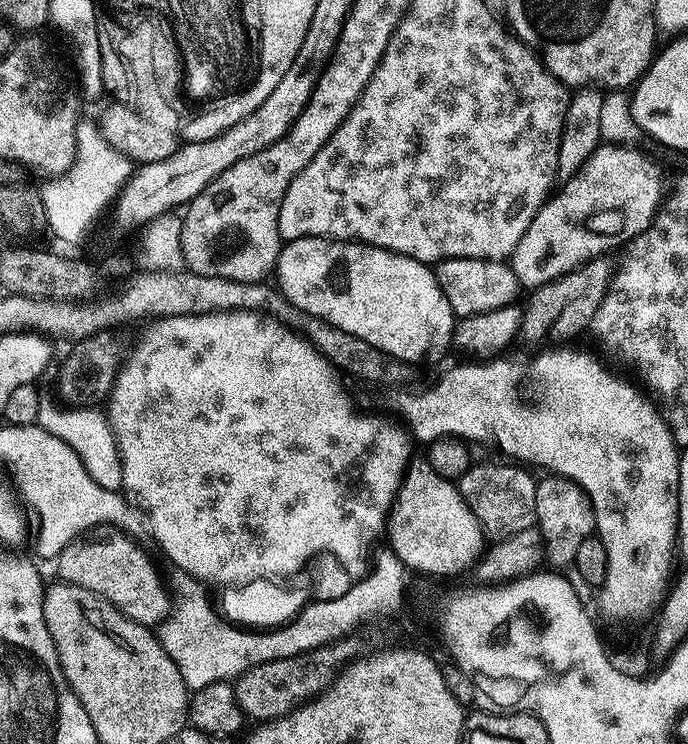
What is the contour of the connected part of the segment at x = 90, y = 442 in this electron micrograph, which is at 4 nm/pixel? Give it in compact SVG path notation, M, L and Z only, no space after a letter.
M41 399L36 423L50 434L54 434L54 438L62 438L62 442L66 442L66 446L70 446L70 450L74 450L74 454L78 454L78 458L82 458L82 466L86 466L86 474L90 474L90 478L94 478L94 482L98 482L98 486L111 492L120 492L124 486L122 462L107 415L99 407L59 406L60 408L58 408L57 401L53 400Z

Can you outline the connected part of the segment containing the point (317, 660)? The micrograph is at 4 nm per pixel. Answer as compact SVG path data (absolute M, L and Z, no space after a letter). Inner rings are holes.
M337 642L327 648L315 648L294 658L278 658L274 662L248 668L234 681L236 701L252 722L273 720L285 716L305 700L319 695L335 679L337 670L345 661L343 643Z

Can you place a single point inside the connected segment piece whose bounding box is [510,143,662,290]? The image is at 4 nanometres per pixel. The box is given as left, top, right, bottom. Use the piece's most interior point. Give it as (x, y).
(613, 197)

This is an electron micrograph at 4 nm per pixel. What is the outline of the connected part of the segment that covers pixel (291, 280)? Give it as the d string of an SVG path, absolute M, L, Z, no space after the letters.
M303 236L289 240L281 247L274 280L280 283L278 291L285 301L304 312L305 317L313 316L338 330L346 330L346 334L354 334L354 338L362 338L362 342L370 342L370 346L382 350L385 357L419 366L423 360L442 359L452 348L452 331L456 329L458 317L450 302L446 302L446 294L442 294L442 286L438 286L435 271L409 256L353 239Z

